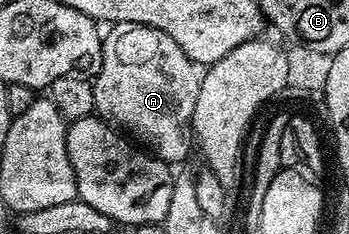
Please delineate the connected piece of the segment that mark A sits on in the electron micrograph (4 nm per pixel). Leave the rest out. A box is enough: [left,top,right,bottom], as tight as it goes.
[94,24,201,165]

